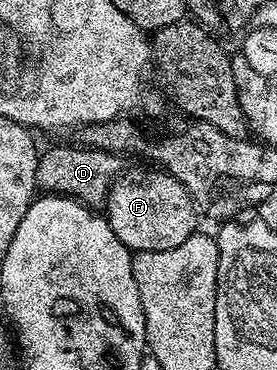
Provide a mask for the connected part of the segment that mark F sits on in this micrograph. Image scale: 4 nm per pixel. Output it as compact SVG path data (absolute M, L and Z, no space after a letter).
M162 169L143 171L140 175L116 178L107 194L105 218L121 241L132 253L136 251L160 251L177 249L181 241L196 234L197 208L191 194L171 175Z

